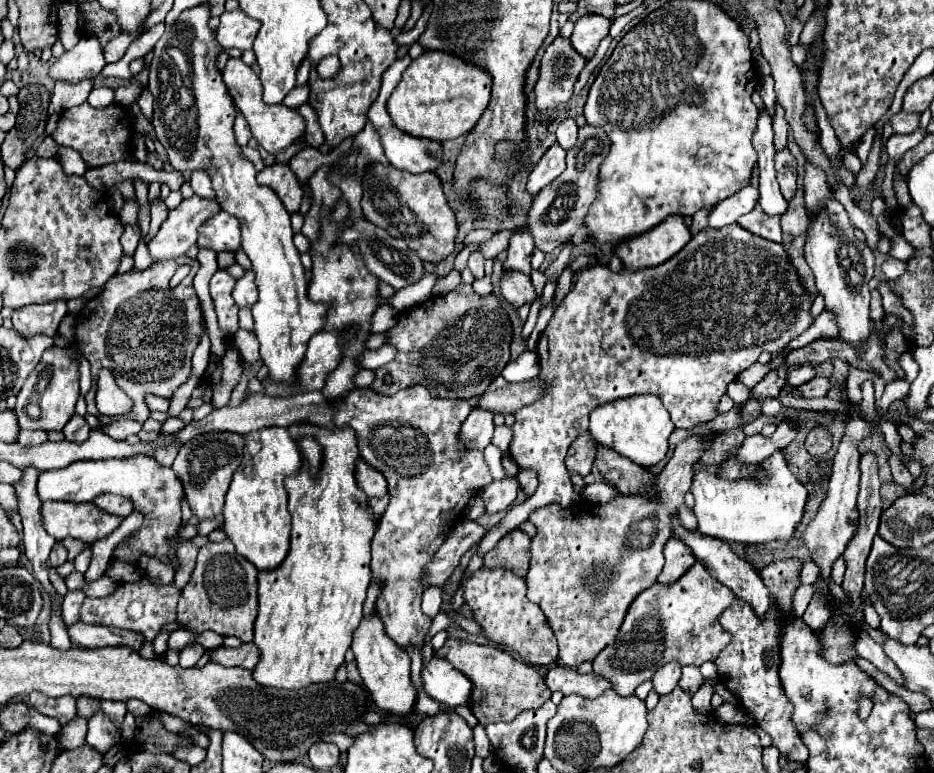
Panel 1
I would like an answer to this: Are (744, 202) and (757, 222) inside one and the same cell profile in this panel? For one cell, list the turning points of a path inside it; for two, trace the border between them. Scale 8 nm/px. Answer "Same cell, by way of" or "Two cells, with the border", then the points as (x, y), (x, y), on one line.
Two cells, with the border (737, 223), (740, 217), (743, 217), (744, 215), (750, 213), (750, 211), (752, 211), (752, 209), (754, 209), (754, 207), (758, 203)

